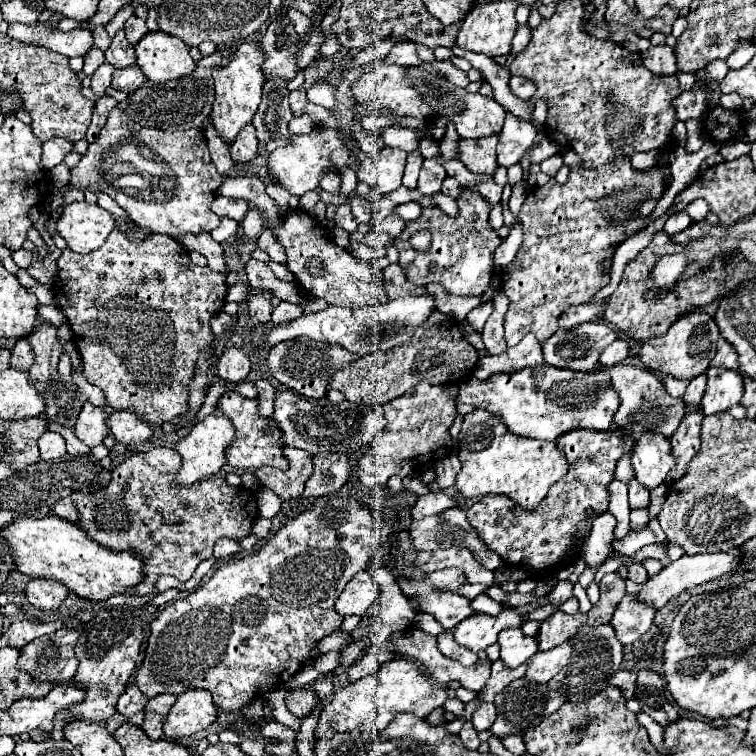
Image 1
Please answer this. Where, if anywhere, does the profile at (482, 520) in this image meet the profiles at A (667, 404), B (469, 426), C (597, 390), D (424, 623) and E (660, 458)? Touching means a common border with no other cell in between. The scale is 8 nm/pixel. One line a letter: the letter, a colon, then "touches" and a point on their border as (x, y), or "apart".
A: touches (625, 432)
B: touches (560, 478)
C: touches (582, 428)
D: apart
E: touches (633, 447)

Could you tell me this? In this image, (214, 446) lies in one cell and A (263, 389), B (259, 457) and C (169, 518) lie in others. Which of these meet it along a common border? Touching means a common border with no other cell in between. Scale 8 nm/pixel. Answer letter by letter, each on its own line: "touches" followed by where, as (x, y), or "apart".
A: apart
B: touches (234, 431)
C: touches (178, 469)

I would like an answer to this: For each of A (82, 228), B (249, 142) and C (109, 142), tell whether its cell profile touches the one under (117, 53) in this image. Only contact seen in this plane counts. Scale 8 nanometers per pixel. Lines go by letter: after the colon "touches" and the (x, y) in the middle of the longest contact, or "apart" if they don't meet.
A: apart
B: apart
C: apart

